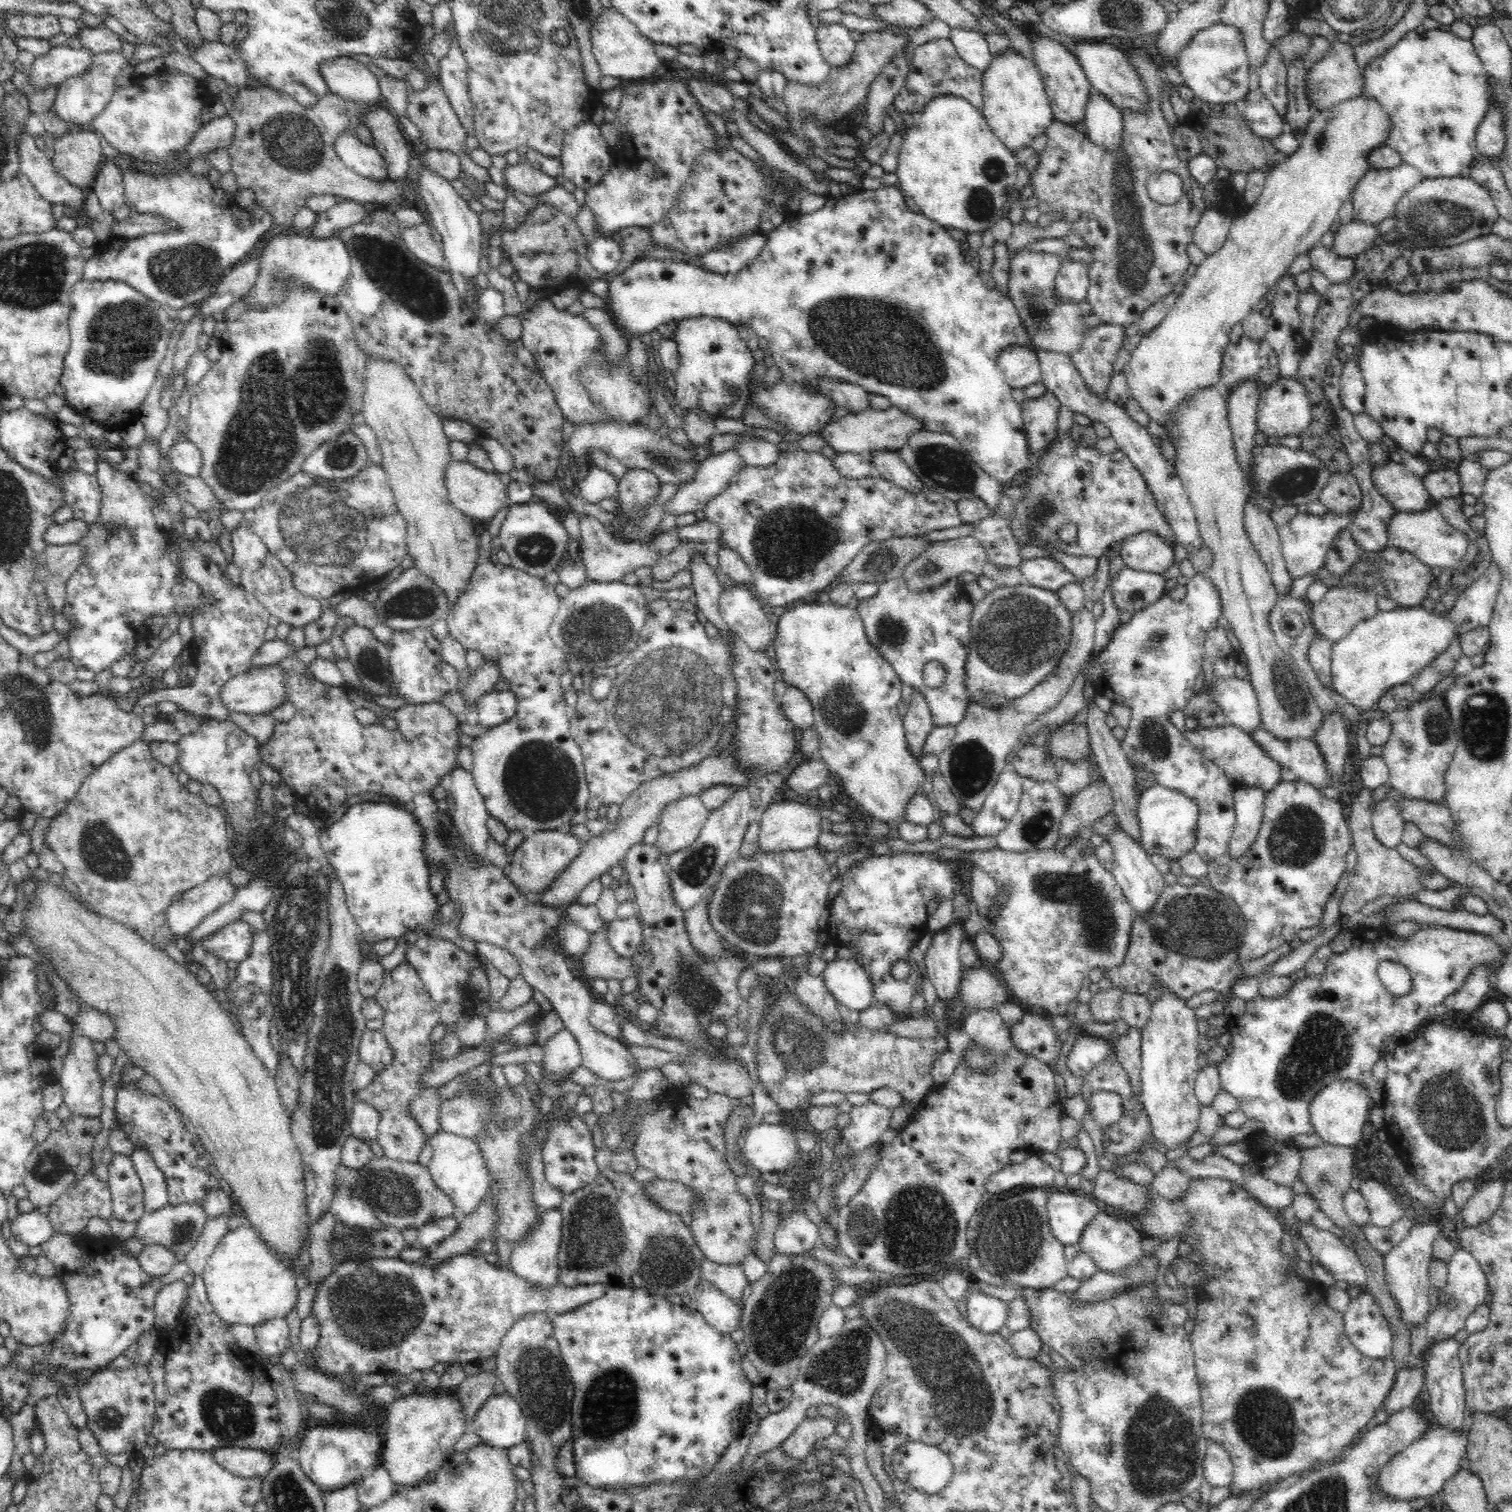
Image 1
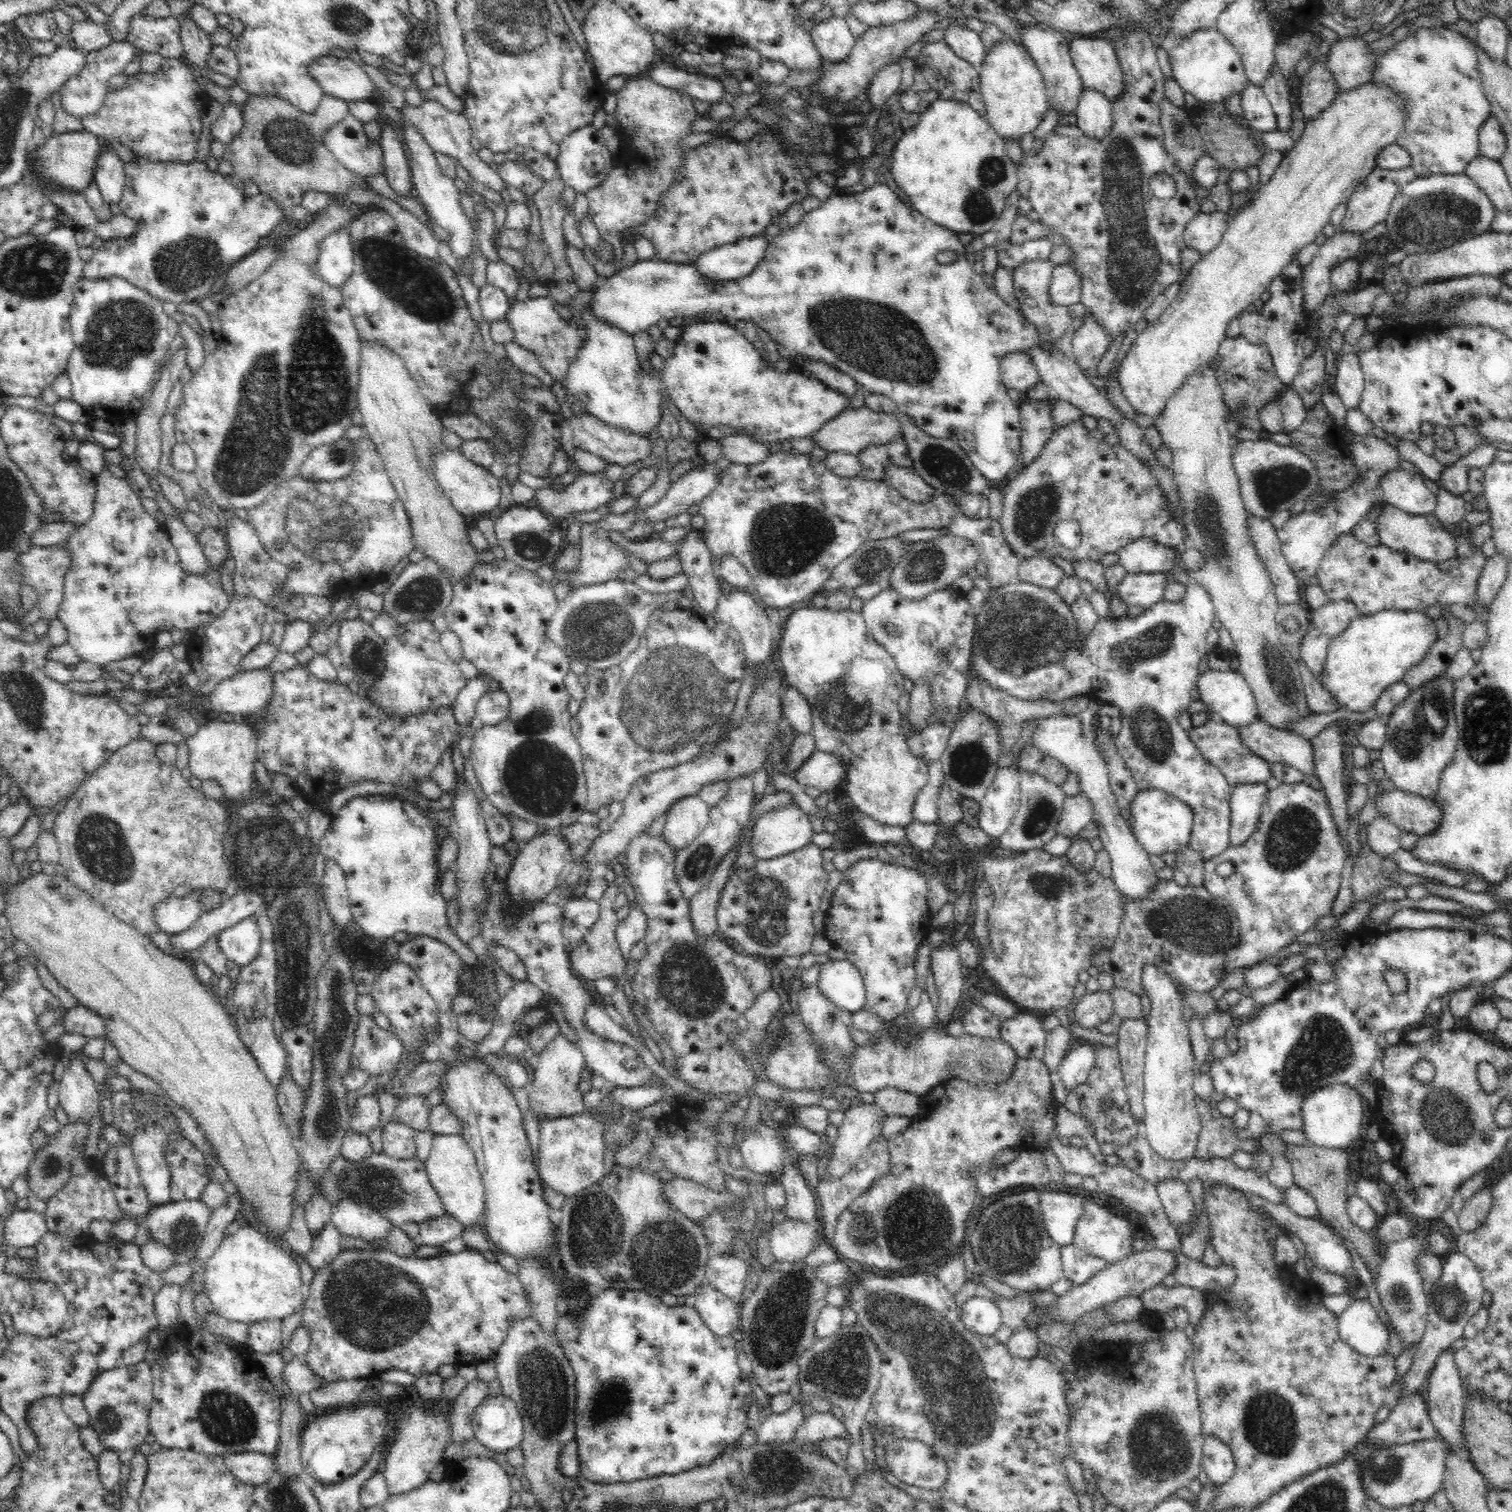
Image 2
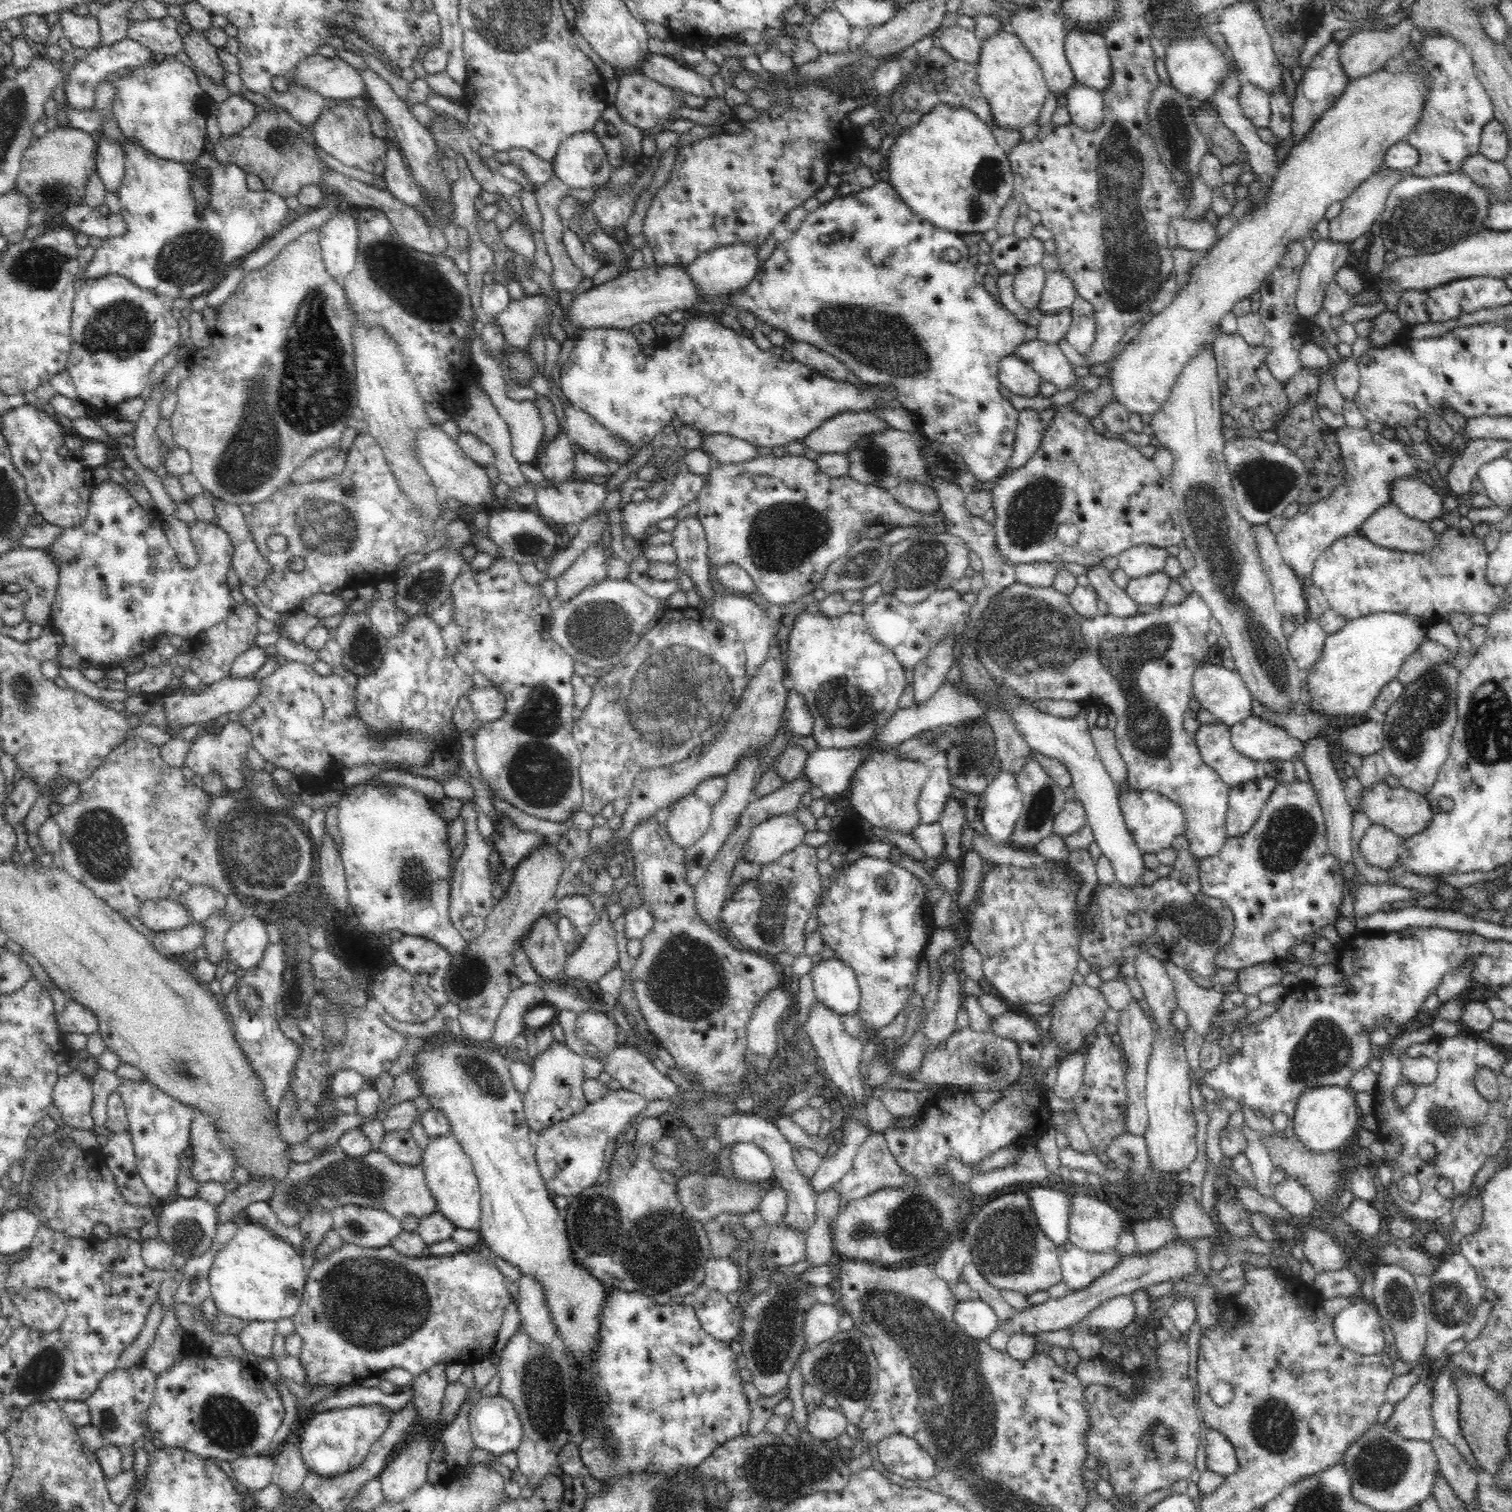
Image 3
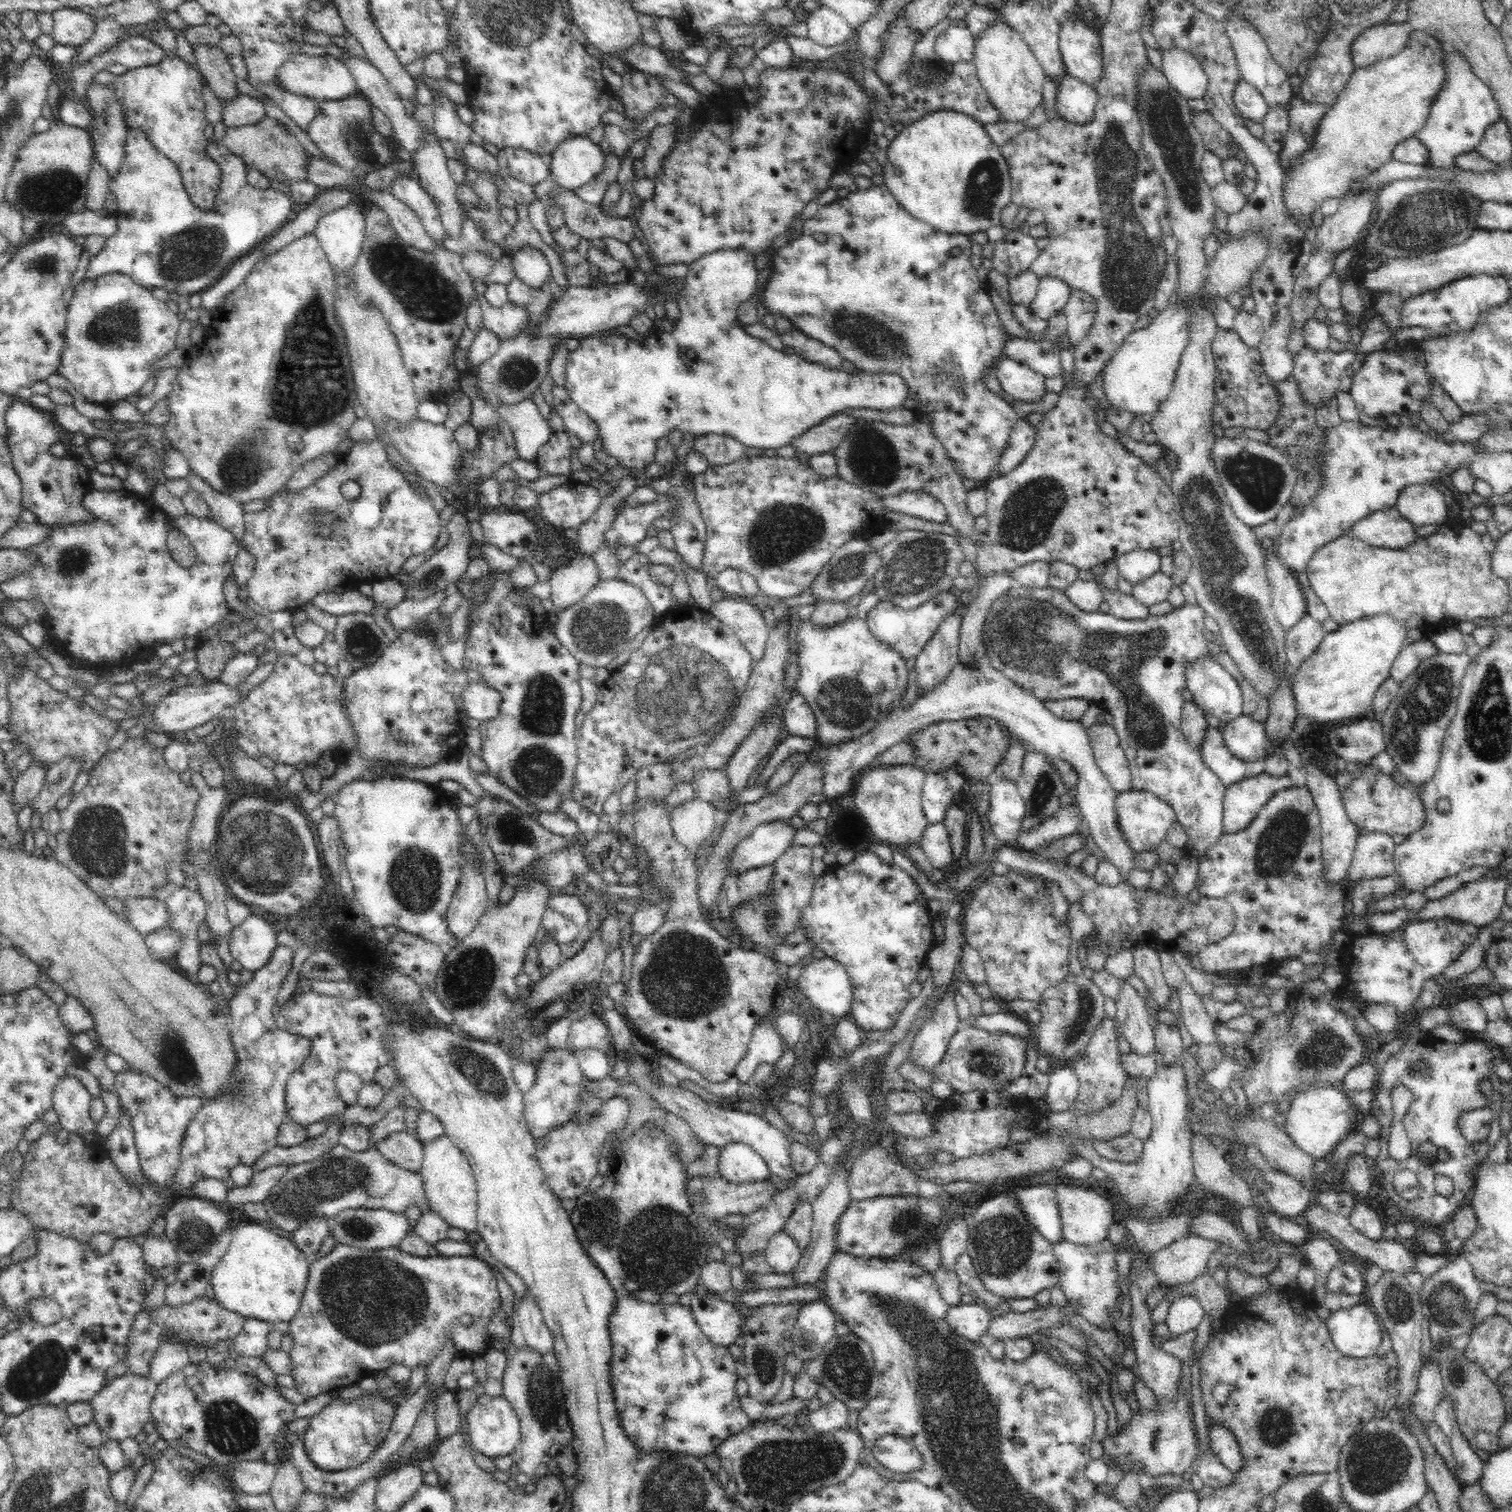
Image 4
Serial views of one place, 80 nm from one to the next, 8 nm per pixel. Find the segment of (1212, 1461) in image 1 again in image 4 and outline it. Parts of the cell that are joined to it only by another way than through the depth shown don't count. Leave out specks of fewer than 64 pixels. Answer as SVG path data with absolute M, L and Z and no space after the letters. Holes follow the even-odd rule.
M1213 1424L1209 1430L1209 1452L1219 1458L1226 1470L1234 1474L1244 1465L1236 1438L1228 1428L1220 1424Z

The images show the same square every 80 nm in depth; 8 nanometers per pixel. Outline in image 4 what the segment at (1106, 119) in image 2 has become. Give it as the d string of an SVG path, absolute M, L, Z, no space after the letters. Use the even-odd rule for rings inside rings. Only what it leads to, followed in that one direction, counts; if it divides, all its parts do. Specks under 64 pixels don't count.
M1066 75L1058 87L1054 112L1077 125L1093 121L1098 108L1098 93L1092 86Z

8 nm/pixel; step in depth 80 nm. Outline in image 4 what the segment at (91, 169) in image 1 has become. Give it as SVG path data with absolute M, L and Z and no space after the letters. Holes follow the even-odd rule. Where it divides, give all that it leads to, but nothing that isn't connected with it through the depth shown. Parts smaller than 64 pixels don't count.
M57 120L56 124L49 127L46 132L34 133L30 136L17 155L18 160L8 175L5 199L11 202L24 217L30 216L30 212L40 212L40 214L54 214L62 220L64 216L72 216L85 209L87 178L95 160L93 143L88 130Z

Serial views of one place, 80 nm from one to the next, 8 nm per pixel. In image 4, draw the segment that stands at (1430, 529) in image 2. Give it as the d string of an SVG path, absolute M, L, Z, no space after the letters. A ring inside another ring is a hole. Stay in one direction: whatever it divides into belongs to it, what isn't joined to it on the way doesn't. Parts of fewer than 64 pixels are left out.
M1394 506L1386 510L1376 511L1367 518L1364 518L1364 520L1360 520L1360 522L1352 528L1350 535L1354 538L1363 540L1372 546L1398 550L1424 538L1424 536L1419 536L1417 534L1416 529L1417 528L1414 527L1408 519L1400 514L1400 511L1396 509L1396 506Z

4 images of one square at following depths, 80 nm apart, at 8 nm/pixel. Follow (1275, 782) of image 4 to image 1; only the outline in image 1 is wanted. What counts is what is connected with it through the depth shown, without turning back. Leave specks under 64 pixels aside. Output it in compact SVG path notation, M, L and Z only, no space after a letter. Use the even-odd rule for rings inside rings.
M1235 787L1236 824L1226 846L1232 859L1243 857L1258 836L1263 821L1266 791L1258 787Z

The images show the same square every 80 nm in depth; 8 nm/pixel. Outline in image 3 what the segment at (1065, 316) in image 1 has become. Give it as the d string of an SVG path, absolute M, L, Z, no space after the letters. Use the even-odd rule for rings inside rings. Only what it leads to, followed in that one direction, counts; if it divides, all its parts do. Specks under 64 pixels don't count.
M1034 264L1022 268L1018 274L1012 276L1015 297L1025 309L1039 312L1039 302L1047 274L1041 264Z

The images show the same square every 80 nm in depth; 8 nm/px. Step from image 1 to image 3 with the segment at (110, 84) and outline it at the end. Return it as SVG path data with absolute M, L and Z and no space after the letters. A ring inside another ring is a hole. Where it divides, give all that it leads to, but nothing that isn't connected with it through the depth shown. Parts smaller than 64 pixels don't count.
M122 38L112 45L82 52L83 59L71 68L63 84L67 106L73 110L94 110L97 102L95 90L100 82L104 81L110 73L122 73L148 65L153 54L148 48L130 38Z

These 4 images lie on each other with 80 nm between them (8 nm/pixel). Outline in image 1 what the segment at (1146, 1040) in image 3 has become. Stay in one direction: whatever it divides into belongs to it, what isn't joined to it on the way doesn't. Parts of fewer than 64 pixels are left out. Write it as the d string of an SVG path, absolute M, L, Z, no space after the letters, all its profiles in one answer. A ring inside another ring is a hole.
M1130 1027L1126 1036L1114 1036L1113 1041L1115 1056L1130 1077L1133 1093L1136 1096L1141 1096L1140 1029Z

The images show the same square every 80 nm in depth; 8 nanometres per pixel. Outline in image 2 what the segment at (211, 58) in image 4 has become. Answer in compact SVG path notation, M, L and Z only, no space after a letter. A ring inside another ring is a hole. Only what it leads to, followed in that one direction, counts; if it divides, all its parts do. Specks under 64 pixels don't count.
M190 10L178 14L174 20L179 23L179 36L183 45L183 54L187 60L200 64L200 66L207 66L206 56L210 54L212 44L209 36L197 28L190 17Z

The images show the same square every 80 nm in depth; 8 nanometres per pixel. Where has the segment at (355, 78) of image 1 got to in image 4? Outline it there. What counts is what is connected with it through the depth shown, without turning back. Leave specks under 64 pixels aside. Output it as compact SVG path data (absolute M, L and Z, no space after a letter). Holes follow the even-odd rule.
M298 53L288 62L285 62L277 72L277 77L282 80L284 88L296 95L304 95L316 101L336 101L348 99L359 93L355 78L350 69L335 56Z

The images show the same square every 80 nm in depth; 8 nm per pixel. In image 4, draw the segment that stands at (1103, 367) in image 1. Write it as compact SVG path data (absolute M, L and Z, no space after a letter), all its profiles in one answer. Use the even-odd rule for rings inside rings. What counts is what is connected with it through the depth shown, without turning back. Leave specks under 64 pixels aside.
M1071 288L1070 298L1062 312L1066 314L1066 335L1071 346L1082 344L1095 319L1096 299L1084 291Z

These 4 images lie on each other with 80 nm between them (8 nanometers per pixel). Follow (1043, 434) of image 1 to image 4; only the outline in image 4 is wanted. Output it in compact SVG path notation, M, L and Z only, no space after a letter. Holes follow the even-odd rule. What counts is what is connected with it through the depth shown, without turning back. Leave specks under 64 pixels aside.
M1027 416L1017 418L1016 424L1010 433L1008 440L1008 448L1000 458L998 464L998 472L1001 475L1013 472L1024 458L1027 458L1032 450L1032 446L1036 444L1037 425L1032 424Z

